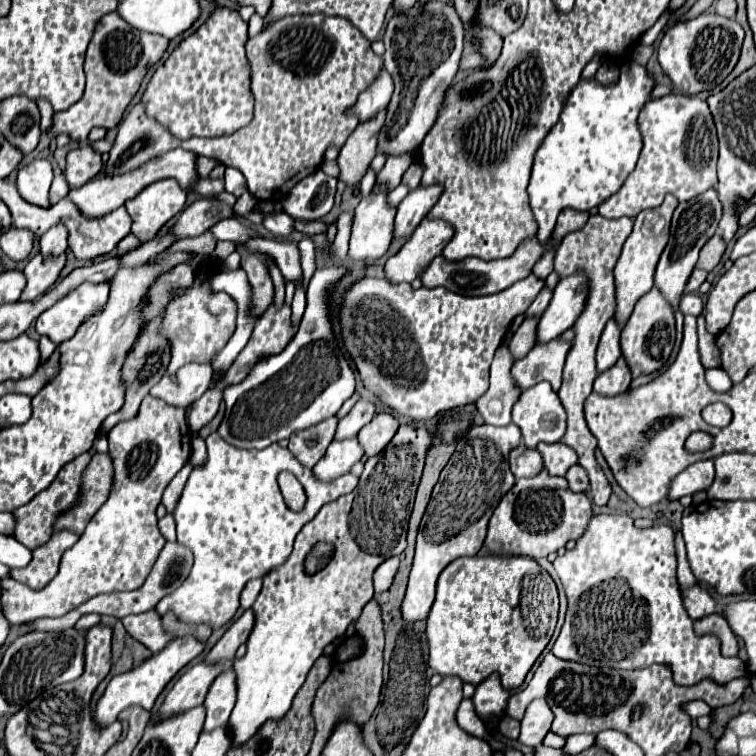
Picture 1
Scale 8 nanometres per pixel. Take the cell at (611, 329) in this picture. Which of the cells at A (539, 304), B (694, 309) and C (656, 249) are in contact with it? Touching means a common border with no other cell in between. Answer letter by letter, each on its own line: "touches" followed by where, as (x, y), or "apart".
A: apart
B: apart
C: touches (617, 321)

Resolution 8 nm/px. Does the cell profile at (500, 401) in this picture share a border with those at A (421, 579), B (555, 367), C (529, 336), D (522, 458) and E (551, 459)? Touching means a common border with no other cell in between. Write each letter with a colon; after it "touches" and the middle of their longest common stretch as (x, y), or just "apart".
A: touches (495, 424)
B: touches (514, 377)
C: touches (509, 347)
D: apart
E: apart

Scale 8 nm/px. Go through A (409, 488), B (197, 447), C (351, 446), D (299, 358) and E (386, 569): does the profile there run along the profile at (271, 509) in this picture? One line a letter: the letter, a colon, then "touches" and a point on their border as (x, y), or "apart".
A: touches (309, 522)
B: touches (206, 457)
C: touches (326, 479)
D: touches (226, 440)
E: apart

